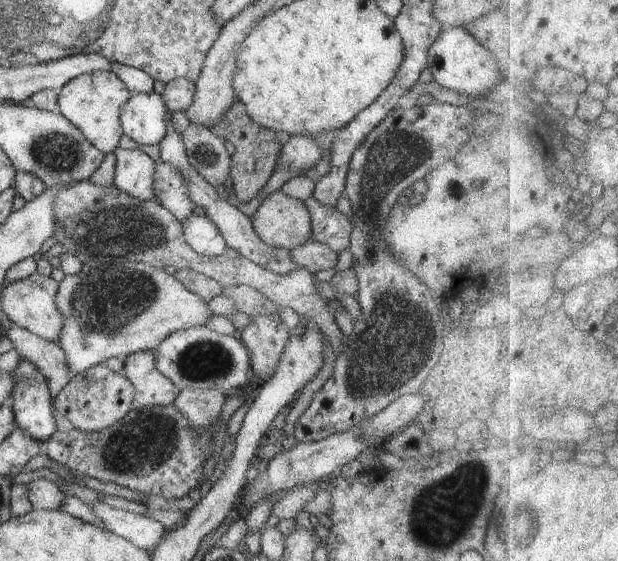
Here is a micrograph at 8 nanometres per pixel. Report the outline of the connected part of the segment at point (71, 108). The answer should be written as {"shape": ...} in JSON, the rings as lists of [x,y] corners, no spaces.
{"shape":[[[96,71],[72,78],[58,91],[59,113],[78,128],[90,144],[104,155],[116,150],[122,138],[120,110],[132,94],[111,71]]]}

